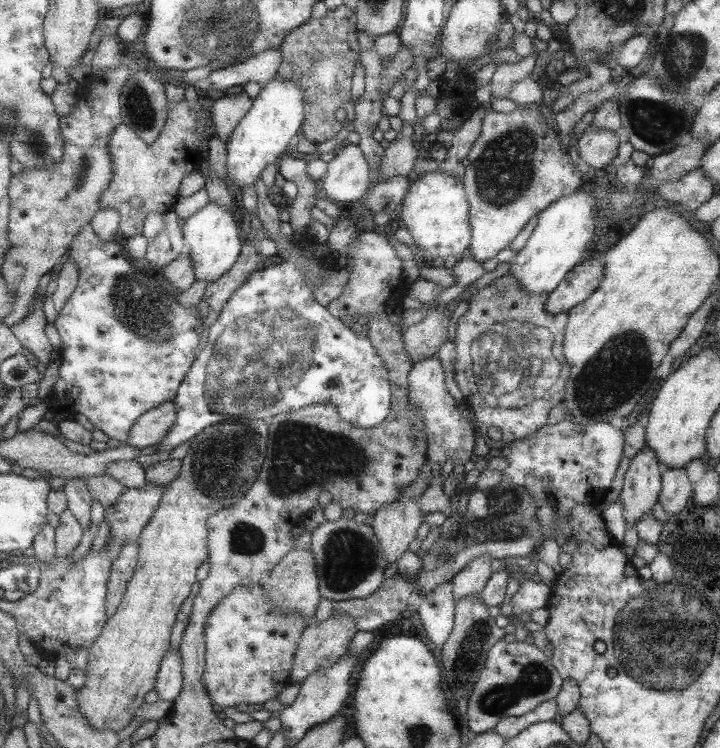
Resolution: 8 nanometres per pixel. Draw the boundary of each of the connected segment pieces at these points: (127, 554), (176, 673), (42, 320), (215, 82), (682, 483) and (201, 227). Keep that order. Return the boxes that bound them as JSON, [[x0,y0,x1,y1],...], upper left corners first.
[[108,541,139,614],[155,648,183,703],[10,297,53,364],[209,51,281,95],[659,468,693,517],[182,202,242,282]]

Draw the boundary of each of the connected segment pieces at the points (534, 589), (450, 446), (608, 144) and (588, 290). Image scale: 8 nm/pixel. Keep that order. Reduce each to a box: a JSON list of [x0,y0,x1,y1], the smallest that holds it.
[[508,578,550,617],[409,355,474,484],[578,127,620,170],[546,260,605,314]]

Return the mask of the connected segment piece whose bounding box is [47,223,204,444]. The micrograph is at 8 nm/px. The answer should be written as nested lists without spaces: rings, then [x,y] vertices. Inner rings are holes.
[[[90,223],[80,227],[69,248],[65,258],[76,262],[80,279],[77,290],[54,322],[62,342],[58,348],[62,362],[60,377],[52,388],[54,393],[50,394],[47,406],[68,418],[84,414],[98,430],[123,444],[130,435],[130,427],[146,411],[177,398],[178,389],[193,366],[194,348],[198,346],[204,318],[198,318],[196,306],[182,308],[182,304],[172,298],[174,294],[168,296],[154,278],[148,278],[149,275],[136,272],[134,276],[134,268],[124,258],[122,246],[114,241],[100,242]]]

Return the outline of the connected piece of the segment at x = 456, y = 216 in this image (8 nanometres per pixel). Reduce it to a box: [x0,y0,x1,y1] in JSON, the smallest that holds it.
[400,171,472,260]

